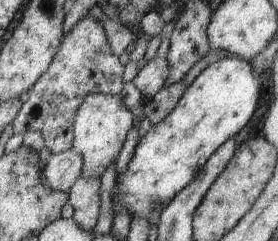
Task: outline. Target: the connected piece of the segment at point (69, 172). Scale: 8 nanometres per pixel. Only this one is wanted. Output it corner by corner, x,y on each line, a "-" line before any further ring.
72,147
64,152
52,153
44,169
44,176
52,191
69,193
81,176
83,158

